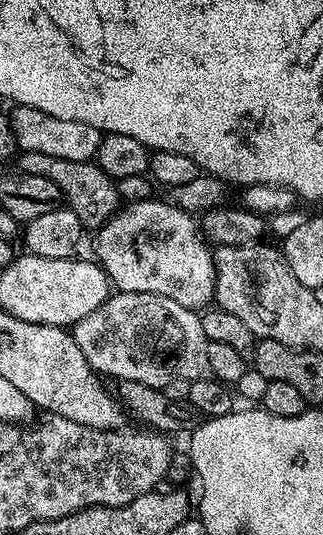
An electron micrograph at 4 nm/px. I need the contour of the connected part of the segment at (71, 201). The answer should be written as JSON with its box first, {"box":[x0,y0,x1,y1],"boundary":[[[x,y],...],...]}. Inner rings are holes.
{"box":[18,151,121,230],"boundary":[[[23,151],[18,158],[19,171],[48,177],[60,190],[67,207],[74,210],[85,229],[98,230],[121,207],[117,181],[108,176],[94,162],[77,162],[70,159],[51,157],[38,151]]]}

